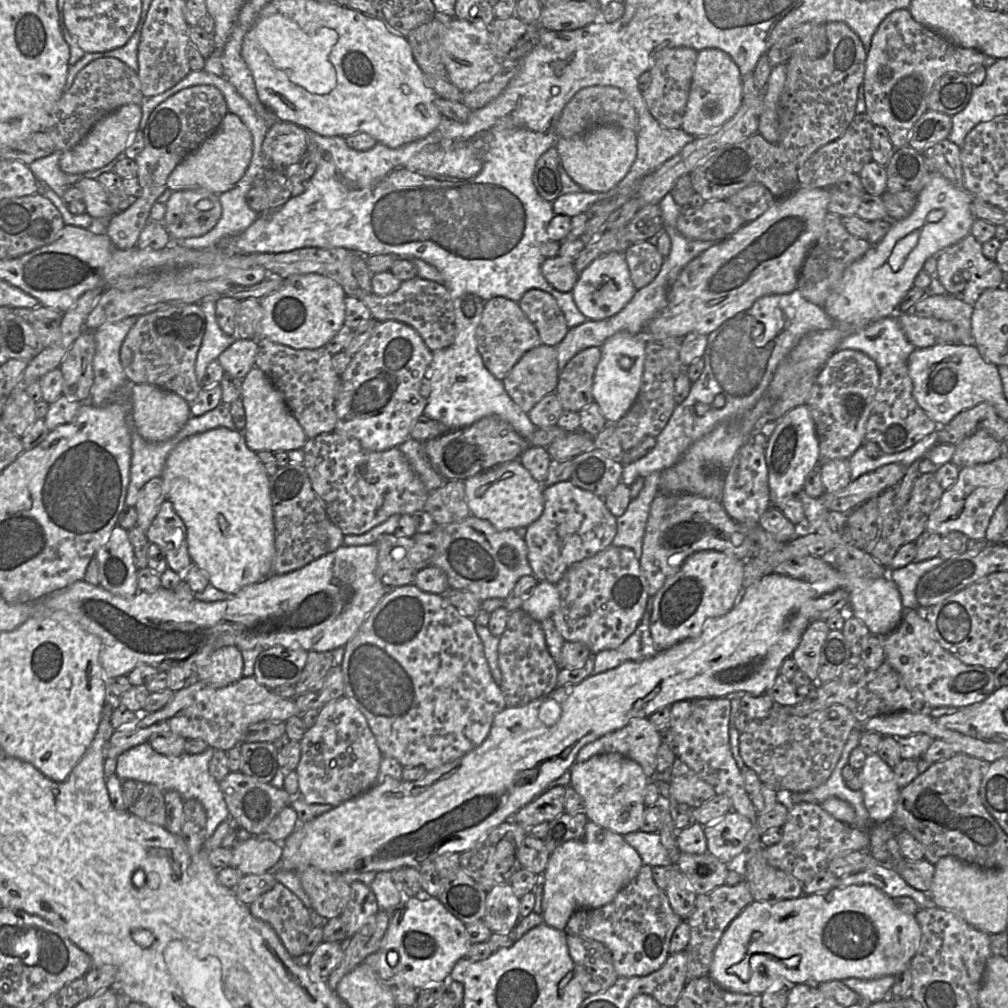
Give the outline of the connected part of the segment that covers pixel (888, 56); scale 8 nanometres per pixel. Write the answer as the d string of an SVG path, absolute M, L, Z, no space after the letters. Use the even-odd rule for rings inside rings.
M908 9L895 10L887 15L875 31L871 47L867 51L863 80L866 112L875 126L884 127L895 149L908 145L911 130L917 120L928 110L927 97L936 82L947 72L967 75L978 65L982 65L986 55L977 49L954 44L943 35L916 22Z

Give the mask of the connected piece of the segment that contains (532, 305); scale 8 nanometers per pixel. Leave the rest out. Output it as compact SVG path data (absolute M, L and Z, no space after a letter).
M530 289L518 305L536 328L542 344L555 347L563 340L569 328L563 312L549 293Z

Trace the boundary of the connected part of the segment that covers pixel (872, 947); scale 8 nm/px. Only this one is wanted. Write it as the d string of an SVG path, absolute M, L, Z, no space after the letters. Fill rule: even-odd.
M852 884L843 888L834 887L830 890L824 890L809 895L801 895L795 899L789 900L769 900L753 901L746 906L741 913L729 924L724 931L719 943L717 944L713 959L710 965L710 977L723 988L742 994L759 994L761 995L768 989L781 989L786 985L792 988L794 984L802 983L807 985L818 985L819 983L830 980L844 980L846 978L859 979L877 979L886 975L893 975L909 968L909 964L915 955L921 940L921 928L914 916L900 910L893 899L883 891L871 884L856 885ZM792 956L799 956L799 963L795 968L788 968L785 960Z

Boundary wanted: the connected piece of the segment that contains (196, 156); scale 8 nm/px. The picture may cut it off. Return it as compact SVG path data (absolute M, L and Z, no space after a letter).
M228 112L218 129L187 157L169 175L169 191L205 189L219 195L233 188L242 178L252 158L252 135L241 119Z

